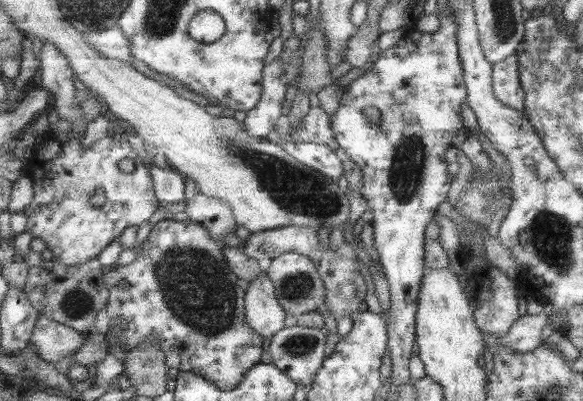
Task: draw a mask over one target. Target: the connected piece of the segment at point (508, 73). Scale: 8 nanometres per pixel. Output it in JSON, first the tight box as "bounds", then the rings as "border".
{"bounds":[494,53,526,111],"border":[[[518,53],[494,63],[494,90],[505,105],[525,111],[526,91],[522,86]]]}

